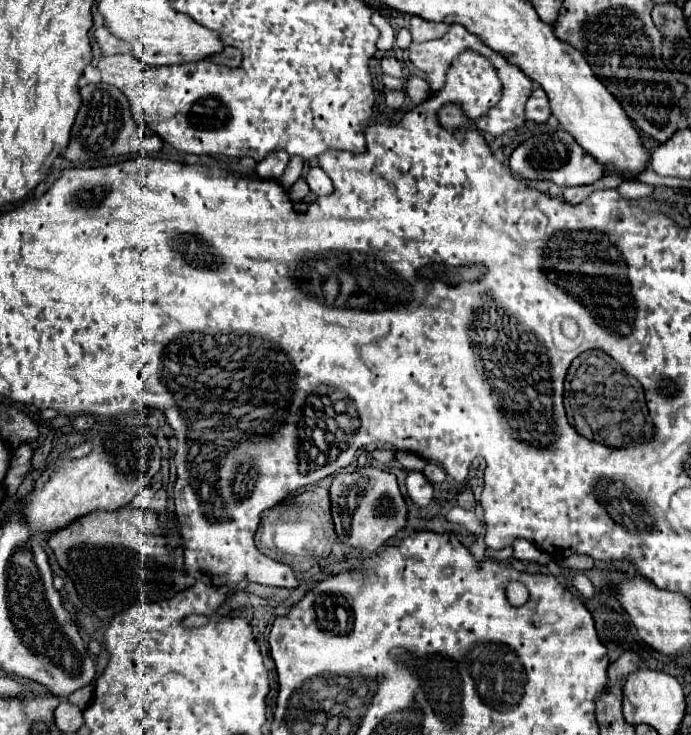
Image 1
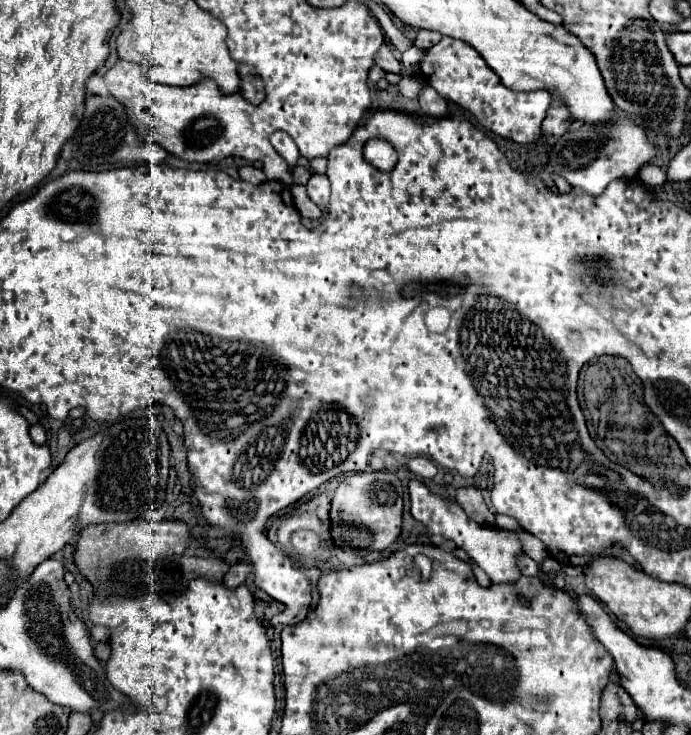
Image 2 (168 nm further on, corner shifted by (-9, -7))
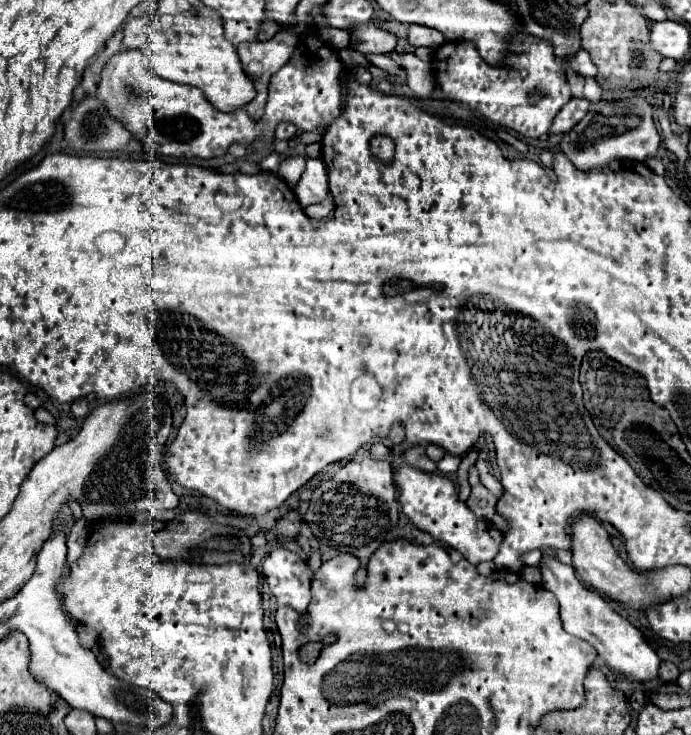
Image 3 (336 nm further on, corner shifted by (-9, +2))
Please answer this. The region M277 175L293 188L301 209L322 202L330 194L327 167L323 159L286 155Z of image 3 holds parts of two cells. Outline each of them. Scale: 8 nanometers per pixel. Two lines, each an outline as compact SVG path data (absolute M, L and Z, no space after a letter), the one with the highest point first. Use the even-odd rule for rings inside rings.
M286 155L279 166L277 175L287 182L290 188L295 189L304 173L307 157Z
M307 158L304 173L293 191L301 209L320 203L329 196L328 173L323 159Z

